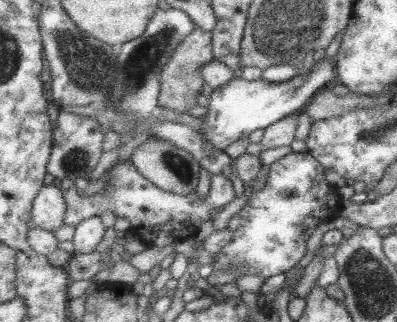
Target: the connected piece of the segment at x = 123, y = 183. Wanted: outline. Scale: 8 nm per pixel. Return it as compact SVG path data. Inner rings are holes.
M128 160L116 162L110 167L103 193L100 191L92 196L80 196L70 179L62 179L60 191L65 201L63 223L75 226L79 221L100 216L109 209L116 217L127 219L132 233L145 245L151 244L156 249L164 245L175 245L194 238L198 226L204 221L212 220L211 211L222 208L234 198L232 184L227 177L220 174L209 176L209 190L202 199L198 198L195 191L178 195L156 187L142 177Z

